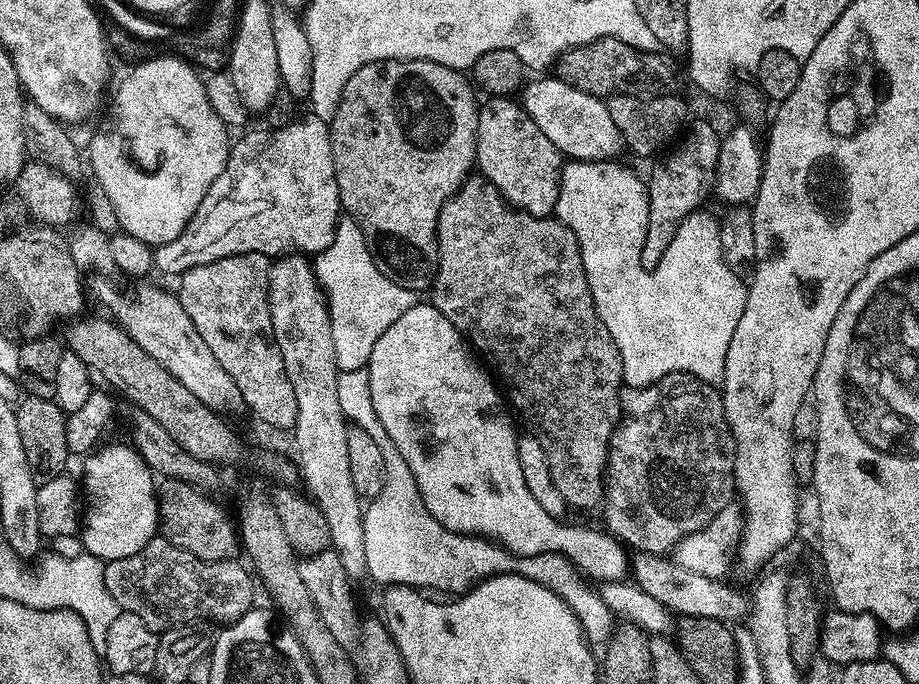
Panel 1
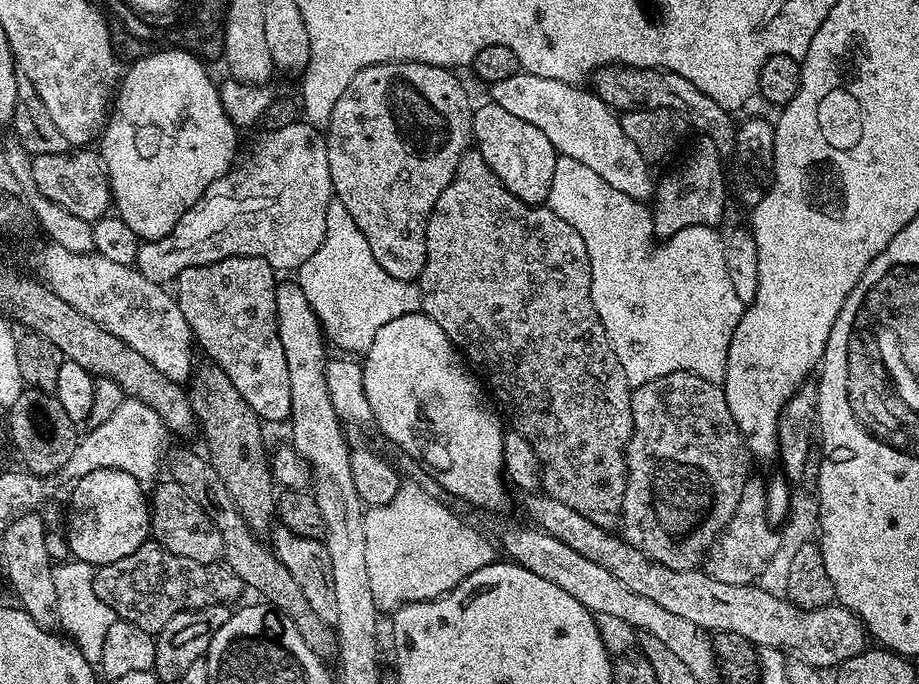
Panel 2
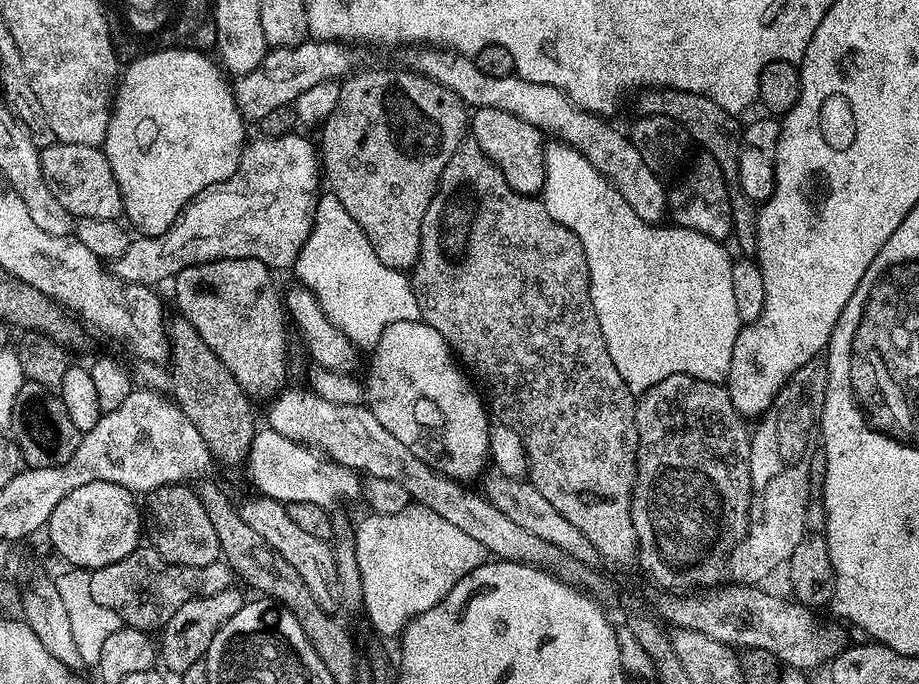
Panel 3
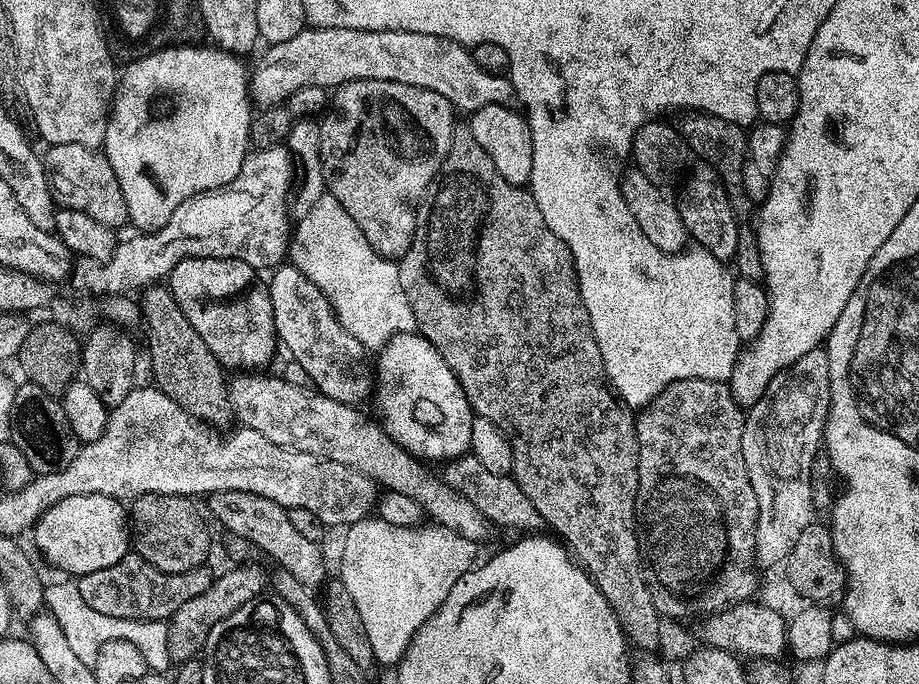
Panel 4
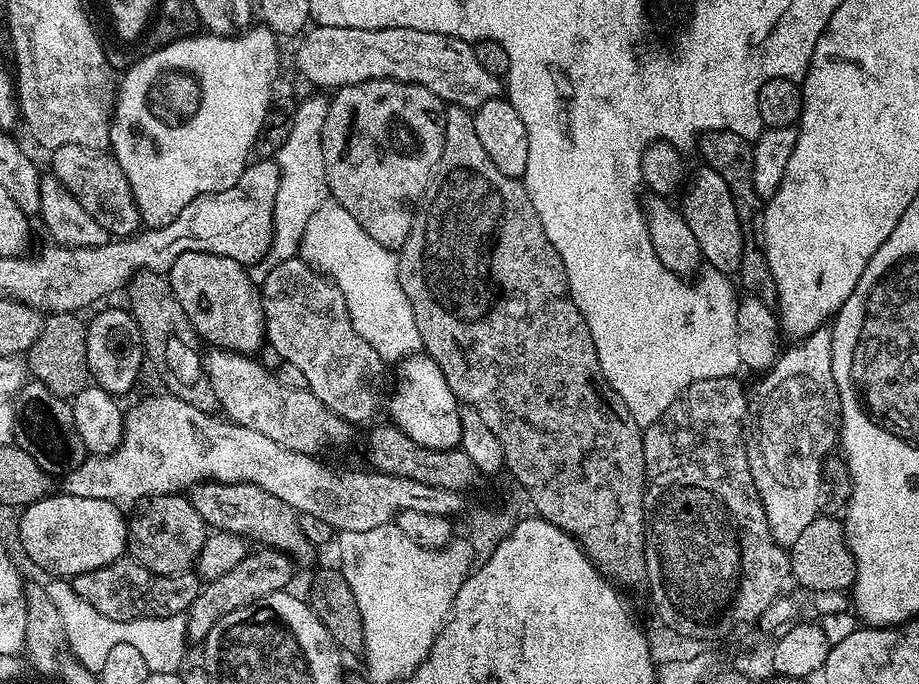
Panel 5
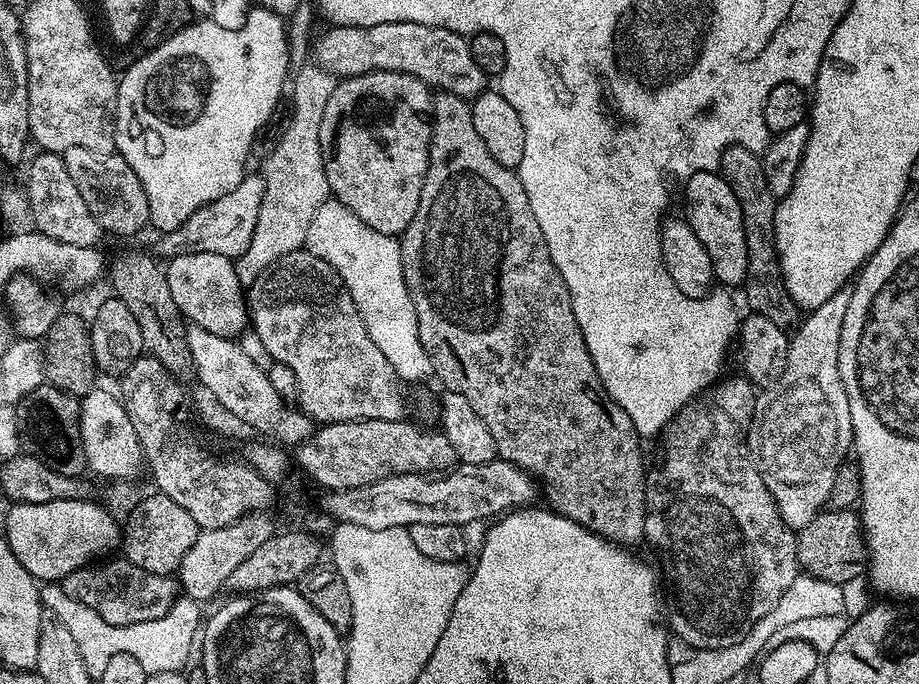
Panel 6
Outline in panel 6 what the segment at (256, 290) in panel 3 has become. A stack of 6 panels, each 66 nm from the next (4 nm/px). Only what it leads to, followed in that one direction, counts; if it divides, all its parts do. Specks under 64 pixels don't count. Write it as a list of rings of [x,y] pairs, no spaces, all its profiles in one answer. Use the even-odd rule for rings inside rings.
[[[181,252],[166,264],[170,298],[178,306],[185,321],[229,338],[239,337],[243,328],[250,324],[245,285],[238,278],[233,257],[205,252]]]

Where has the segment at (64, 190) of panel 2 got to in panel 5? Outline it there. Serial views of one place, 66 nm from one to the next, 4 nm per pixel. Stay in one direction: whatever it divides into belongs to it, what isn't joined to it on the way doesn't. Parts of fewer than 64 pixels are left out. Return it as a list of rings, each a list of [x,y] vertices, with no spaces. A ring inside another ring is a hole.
[[[62,146],[51,153],[51,175],[59,178],[78,202],[94,214],[98,222],[113,237],[127,238],[142,228],[140,210],[130,188],[126,174],[122,174],[122,166],[118,166],[115,156],[99,148],[86,146]]]

